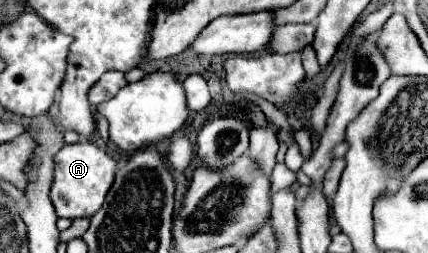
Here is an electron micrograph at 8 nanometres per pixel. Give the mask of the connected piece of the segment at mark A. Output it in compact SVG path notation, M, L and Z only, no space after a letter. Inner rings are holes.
M91 141L63 145L63 149L55 157L55 181L51 189L51 201L57 211L57 217L77 219L95 215L101 209L103 199L113 185L115 169L117 161Z

